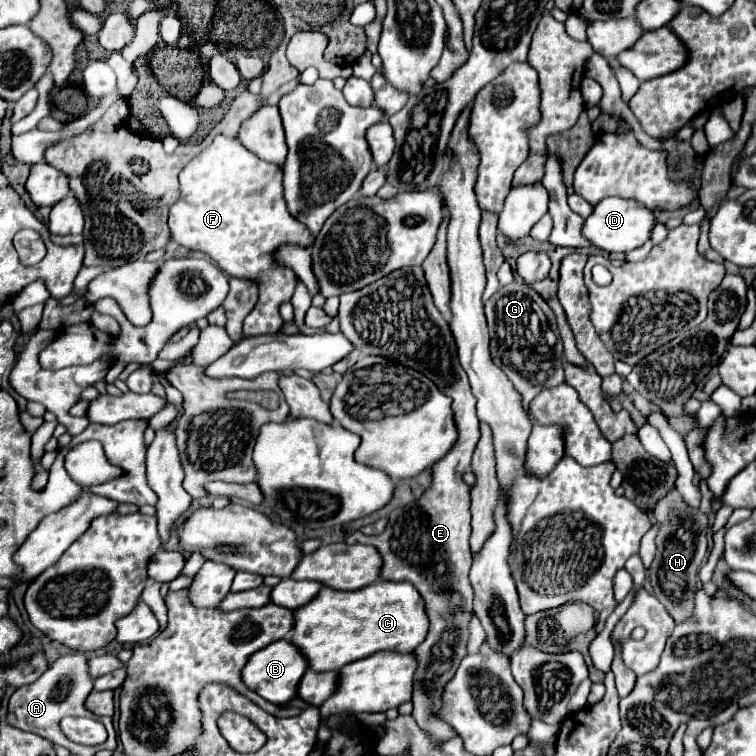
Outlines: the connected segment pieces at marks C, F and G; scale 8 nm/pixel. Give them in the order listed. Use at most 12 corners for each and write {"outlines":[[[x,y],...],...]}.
{"outlines":[[[410,582],[322,588],[290,642],[312,672],[426,638]],[[218,134],[180,172],[170,238],[258,284],[244,336],[278,332],[312,248],[282,168]],[[534,288],[484,304],[492,360],[522,396],[564,382],[556,316]]]}

